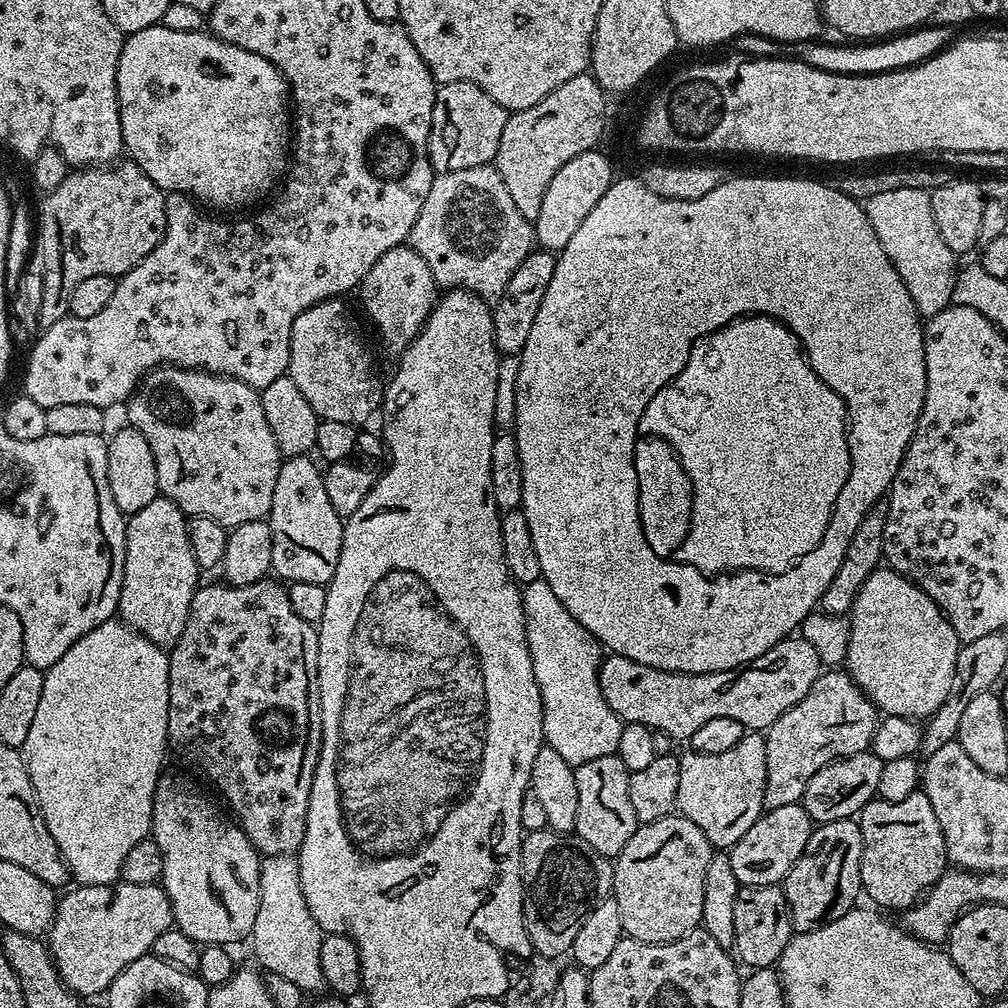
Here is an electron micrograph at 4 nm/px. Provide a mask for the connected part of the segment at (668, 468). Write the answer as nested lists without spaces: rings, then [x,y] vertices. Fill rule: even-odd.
[[[657,436],[637,439],[634,450],[634,470],[638,474],[638,514],[642,534],[650,542],[650,550],[665,558],[682,546],[690,530],[692,517],[692,483],[680,464],[676,451]]]

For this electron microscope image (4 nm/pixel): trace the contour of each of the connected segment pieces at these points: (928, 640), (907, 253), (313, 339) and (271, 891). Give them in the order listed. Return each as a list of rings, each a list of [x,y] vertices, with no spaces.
[[[880,566],[860,584],[852,603],[850,642],[844,664],[852,680],[885,716],[901,716],[917,722],[927,721],[946,702],[961,640],[944,616],[944,611],[916,583],[887,566]]]
[[[922,188],[886,190],[886,194],[874,194],[874,198],[866,201],[866,211],[874,234],[878,234],[878,242],[882,242],[882,250],[886,250],[886,258],[894,262],[894,270],[906,282],[906,290],[910,290],[910,298],[914,298],[921,317],[946,310],[952,303],[958,256],[942,242],[942,234],[938,234],[931,195]]]
[[[340,298],[310,306],[298,318],[290,334],[287,375],[302,390],[306,402],[321,420],[364,426],[382,404],[382,380],[372,369],[372,352],[360,337],[360,328]]]
[[[295,855],[263,857],[258,918],[254,918],[250,937],[250,945],[260,959],[259,967],[265,973],[273,972],[294,982],[304,993],[312,994],[325,987],[322,964],[318,962],[324,938],[320,924],[314,922],[314,914],[310,914],[310,906],[306,906],[306,894],[302,894],[299,859]]]

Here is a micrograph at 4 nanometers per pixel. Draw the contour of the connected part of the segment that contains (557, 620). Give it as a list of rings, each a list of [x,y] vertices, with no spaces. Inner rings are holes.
[[[542,578],[523,585],[523,616],[526,622],[527,648],[530,650],[531,664],[534,666],[535,681],[543,704],[543,734],[545,745],[557,751],[573,767],[616,754],[623,721],[617,718],[602,697],[600,684],[600,664],[604,657],[603,647],[581,626],[560,602]]]

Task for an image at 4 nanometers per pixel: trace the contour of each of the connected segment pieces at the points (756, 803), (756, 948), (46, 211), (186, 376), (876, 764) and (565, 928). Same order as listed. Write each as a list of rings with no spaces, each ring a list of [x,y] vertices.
[[[756,730],[745,731],[743,735],[737,744],[721,752],[688,752],[680,756],[676,799],[679,815],[694,822],[716,850],[731,848],[765,811],[766,742]]]
[[[780,884],[741,887],[734,902],[734,952],[741,965],[749,964],[747,967],[752,970],[773,967],[793,935],[786,894]]]
[[[116,162],[111,166],[84,166],[69,171],[67,178],[52,192],[43,197],[38,216],[38,256],[44,263],[44,277],[40,280],[41,329],[54,326],[54,322],[68,315],[70,293],[86,278],[98,274],[115,276],[126,275],[166,234],[165,192],[151,180],[142,169],[131,162]]]
[[[165,366],[154,369],[141,380],[128,397],[127,408],[127,423],[136,428],[138,434],[150,442],[150,450],[154,450],[160,495],[177,504],[185,516],[214,518],[214,522],[229,530],[267,517],[274,502],[274,486],[278,482],[282,457],[274,434],[270,434],[266,416],[262,414],[257,389],[229,376]]]
[[[871,750],[830,761],[818,770],[818,774],[814,774],[814,778],[810,778],[810,782],[806,782],[802,801],[804,809],[817,825],[853,819],[871,800],[877,799],[883,765],[884,761],[879,760]]]
[[[545,830],[543,832],[527,833],[520,841],[520,881],[524,884],[524,925],[526,926],[526,934],[532,943],[533,953],[537,956],[546,956],[549,958],[560,958],[560,955],[571,953],[572,943],[578,934],[578,926],[582,926],[582,922],[588,916],[588,909],[597,901],[609,899],[612,891],[612,874],[614,864],[609,857],[598,854],[598,850],[594,850],[594,846],[590,846],[585,840],[573,838],[571,835],[563,832],[553,832]]]

